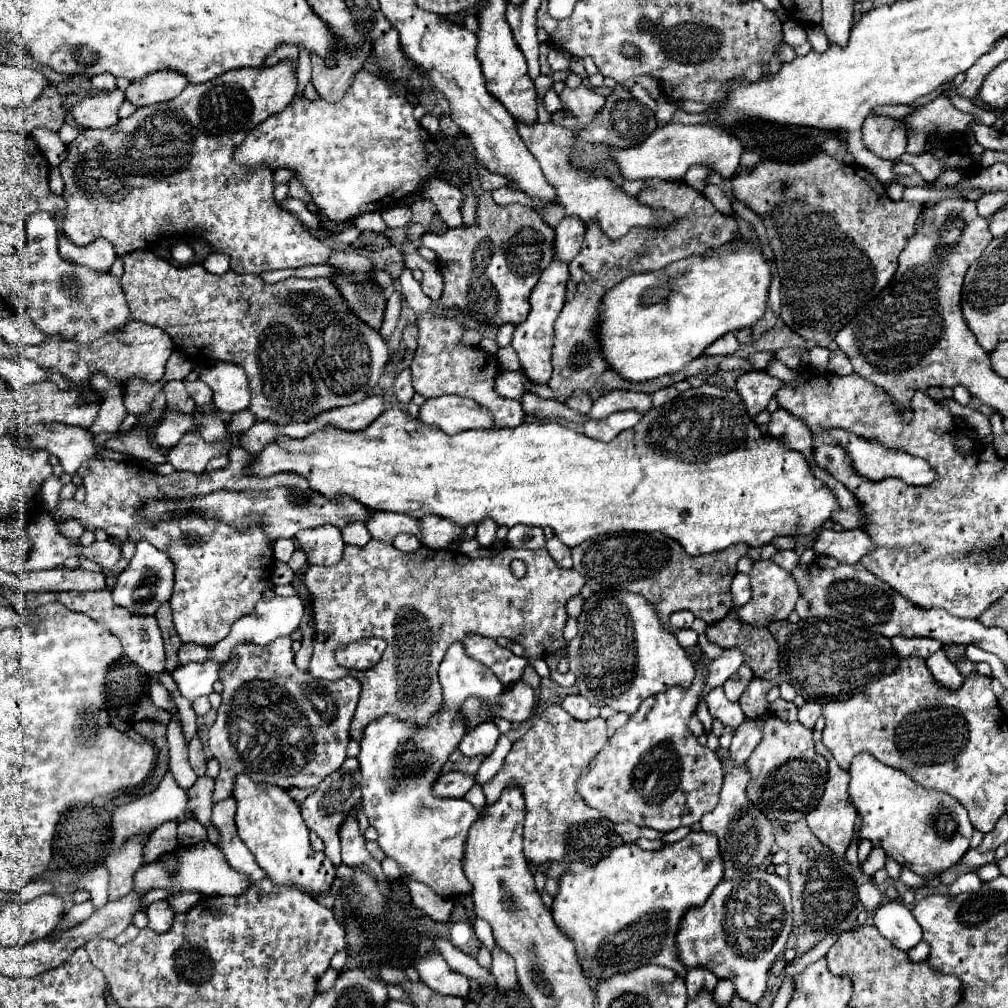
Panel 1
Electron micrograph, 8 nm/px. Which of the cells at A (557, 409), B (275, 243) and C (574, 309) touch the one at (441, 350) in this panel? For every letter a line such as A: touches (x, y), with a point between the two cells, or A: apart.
A: touches (522, 407)
B: apart
C: apart

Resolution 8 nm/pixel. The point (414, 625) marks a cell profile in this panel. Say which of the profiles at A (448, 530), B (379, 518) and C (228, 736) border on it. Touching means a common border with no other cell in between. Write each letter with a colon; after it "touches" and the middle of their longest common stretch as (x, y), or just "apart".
A: touches (434, 549)
B: touches (381, 540)
C: touches (357, 702)

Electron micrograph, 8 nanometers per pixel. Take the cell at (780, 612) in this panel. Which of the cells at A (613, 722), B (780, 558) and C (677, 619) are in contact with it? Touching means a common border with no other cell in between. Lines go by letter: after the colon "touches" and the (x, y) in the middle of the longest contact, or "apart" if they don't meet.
A: apart
B: touches (780, 566)
C: apart

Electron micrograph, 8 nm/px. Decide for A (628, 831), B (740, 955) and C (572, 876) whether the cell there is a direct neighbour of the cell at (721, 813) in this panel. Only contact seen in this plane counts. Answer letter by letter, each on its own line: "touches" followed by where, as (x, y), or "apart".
A: apart
B: touches (740, 876)
C: touches (718, 850)

